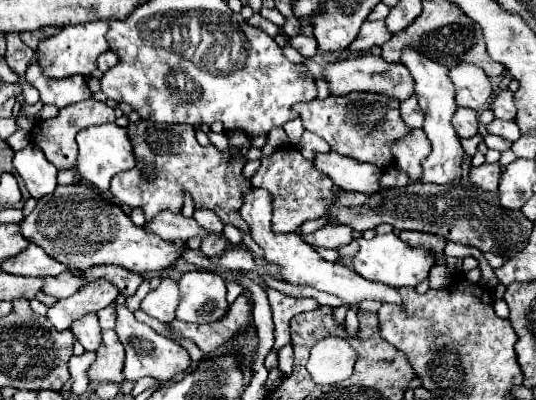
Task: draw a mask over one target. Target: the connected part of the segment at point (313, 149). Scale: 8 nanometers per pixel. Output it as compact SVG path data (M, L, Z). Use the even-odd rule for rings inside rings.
M304 131L304 135L302 135L302 139L298 141L298 151L306 157L306 159L314 159L318 153L328 153L330 151L330 145L322 139L322 137L318 137L318 135L314 135L314 133L310 133L310 131Z

